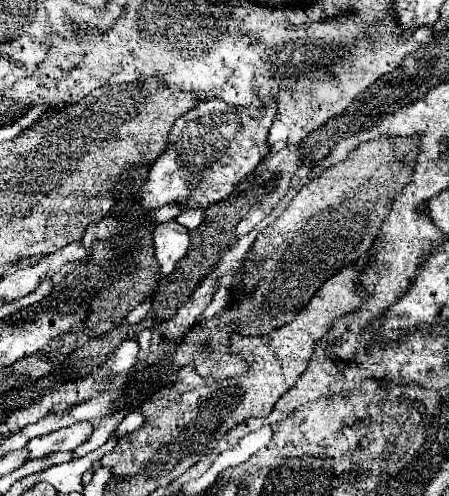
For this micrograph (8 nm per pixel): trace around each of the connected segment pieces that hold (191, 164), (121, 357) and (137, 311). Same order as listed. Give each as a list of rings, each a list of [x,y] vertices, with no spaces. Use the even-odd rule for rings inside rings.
[[[210,98],[200,102],[184,116],[174,118],[168,144],[158,162],[152,164],[142,190],[134,194],[136,200],[144,210],[156,210],[172,202],[178,206],[204,206],[204,212],[214,210],[212,206],[218,206],[222,198],[232,198],[238,184],[270,154],[268,130],[274,118],[276,102],[262,106],[254,120],[230,114],[230,106],[224,100]]]
[[[132,336],[129,340],[124,342],[118,350],[116,350],[116,358],[114,358],[114,364],[110,368],[110,374],[108,374],[108,384],[112,384],[112,380],[122,374],[122,372],[128,372],[134,362],[136,362],[136,356],[138,356],[139,345]]]
[[[145,301],[138,305],[126,317],[126,320],[128,320],[128,324],[130,324],[130,326],[138,324],[141,320],[146,318],[151,308],[152,304],[149,301]]]

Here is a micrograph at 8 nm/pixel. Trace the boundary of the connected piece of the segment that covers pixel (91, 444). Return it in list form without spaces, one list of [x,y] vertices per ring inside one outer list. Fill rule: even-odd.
[[[101,418],[92,436],[90,436],[90,439],[74,451],[74,458],[81,458],[87,453],[98,449],[108,441],[112,433],[113,432],[108,432],[108,430],[106,430],[106,420],[102,420]]]

